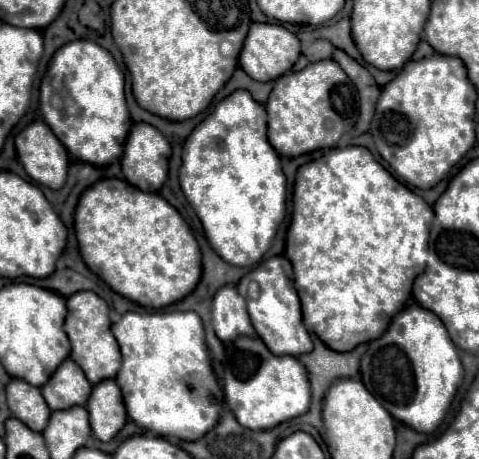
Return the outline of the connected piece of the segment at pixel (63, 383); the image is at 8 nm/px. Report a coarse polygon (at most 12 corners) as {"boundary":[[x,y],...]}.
{"boundary":[[70,358],[42,396],[50,410],[80,406],[92,384]]}

